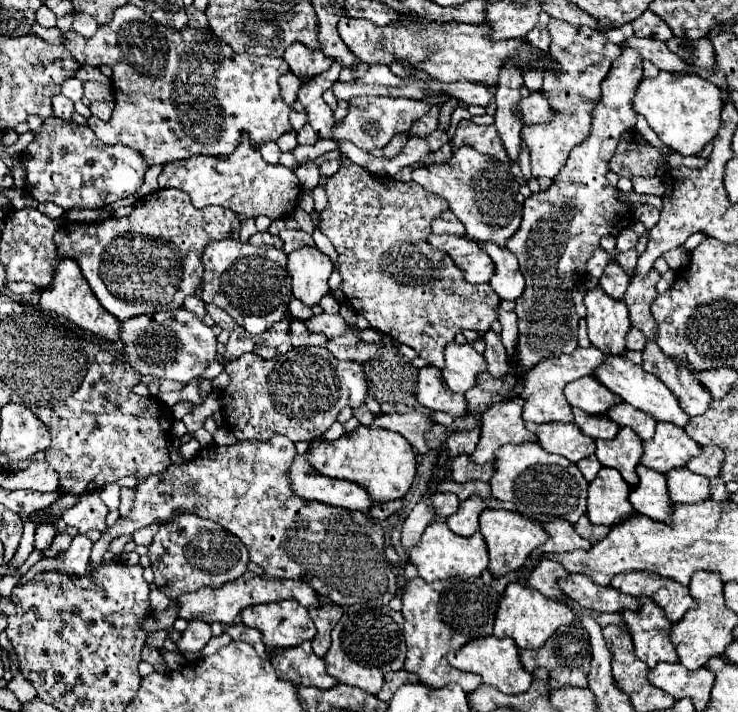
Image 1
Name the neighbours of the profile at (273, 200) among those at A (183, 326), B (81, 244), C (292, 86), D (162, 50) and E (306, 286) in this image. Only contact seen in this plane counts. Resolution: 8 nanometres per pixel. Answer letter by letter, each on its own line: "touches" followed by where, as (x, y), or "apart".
A: apart
B: touches (204, 206)
C: apart
D: touches (214, 155)
E: apart

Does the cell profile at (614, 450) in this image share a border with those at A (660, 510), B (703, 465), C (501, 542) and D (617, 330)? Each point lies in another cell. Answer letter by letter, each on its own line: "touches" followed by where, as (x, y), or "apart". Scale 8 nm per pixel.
A: touches (637, 476)
B: apart
C: apart
D: apart

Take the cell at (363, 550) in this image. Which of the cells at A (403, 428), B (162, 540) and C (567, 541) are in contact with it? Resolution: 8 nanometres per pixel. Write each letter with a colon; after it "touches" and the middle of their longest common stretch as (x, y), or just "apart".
A: apart
B: touches (217, 524)
C: apart

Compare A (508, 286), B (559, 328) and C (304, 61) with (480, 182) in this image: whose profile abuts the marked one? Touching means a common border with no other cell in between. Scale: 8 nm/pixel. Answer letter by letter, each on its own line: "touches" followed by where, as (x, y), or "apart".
A: touches (492, 242)
B: touches (520, 223)
C: apart

